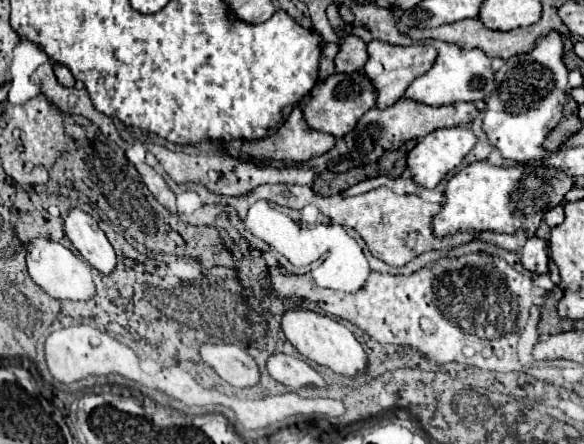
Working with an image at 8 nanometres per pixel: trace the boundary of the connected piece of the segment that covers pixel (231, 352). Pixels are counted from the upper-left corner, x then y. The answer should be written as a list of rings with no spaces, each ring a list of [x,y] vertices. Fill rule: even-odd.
[[[206,343],[200,349],[206,365],[216,371],[224,371],[222,379],[234,387],[254,387],[260,381],[260,369],[252,355],[238,345],[212,345]]]

